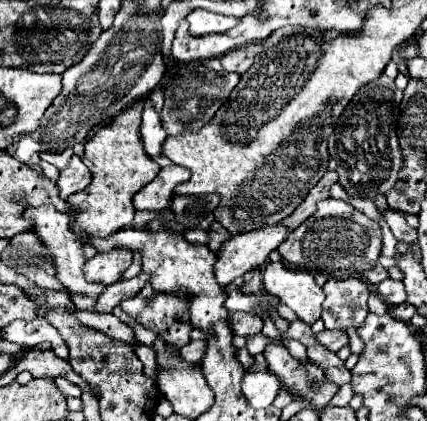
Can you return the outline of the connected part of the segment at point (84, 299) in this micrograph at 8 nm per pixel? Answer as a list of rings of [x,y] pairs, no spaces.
[[[53,204],[39,206],[39,208],[27,208],[27,210],[25,210],[25,216],[35,220],[35,232],[37,232],[37,236],[43,240],[43,244],[45,244],[47,248],[51,248],[51,256],[53,256],[55,268],[57,268],[57,278],[59,278],[59,282],[69,290],[71,300],[75,302],[75,306],[77,306],[79,310],[91,310],[93,304],[97,302],[97,296],[105,290],[105,286],[103,286],[103,284],[89,284],[89,282],[85,280],[82,270],[86,260],[83,254],[84,245],[79,242],[79,262],[77,262],[77,234],[71,230],[69,218],[63,216],[61,212],[57,212]]]

